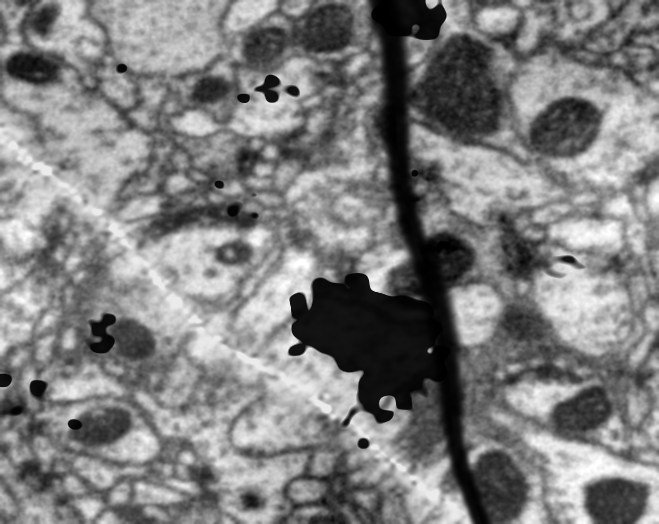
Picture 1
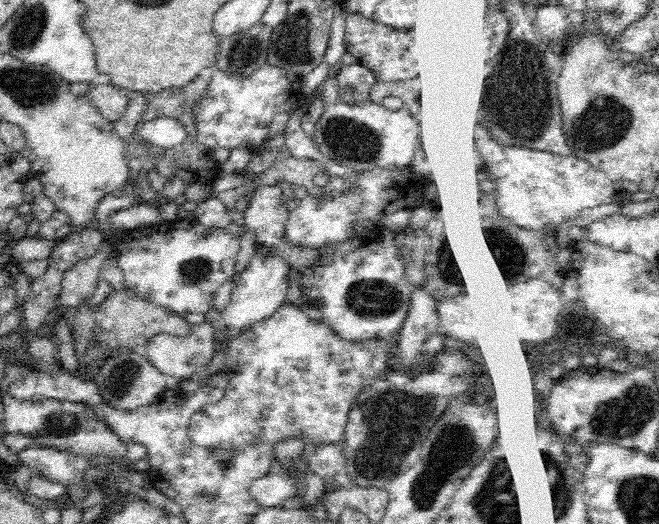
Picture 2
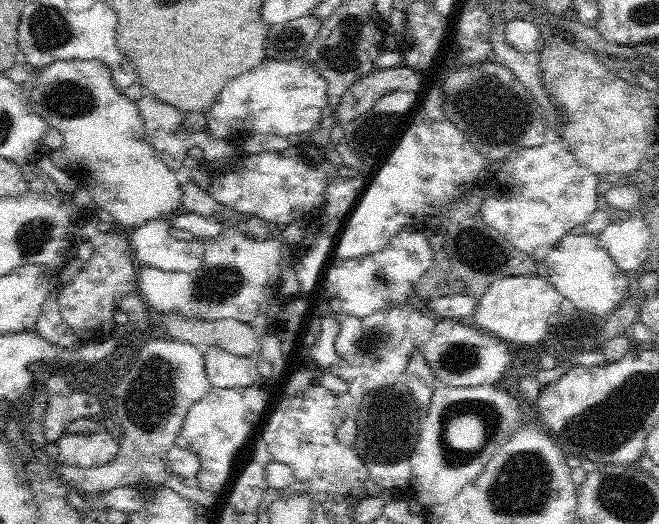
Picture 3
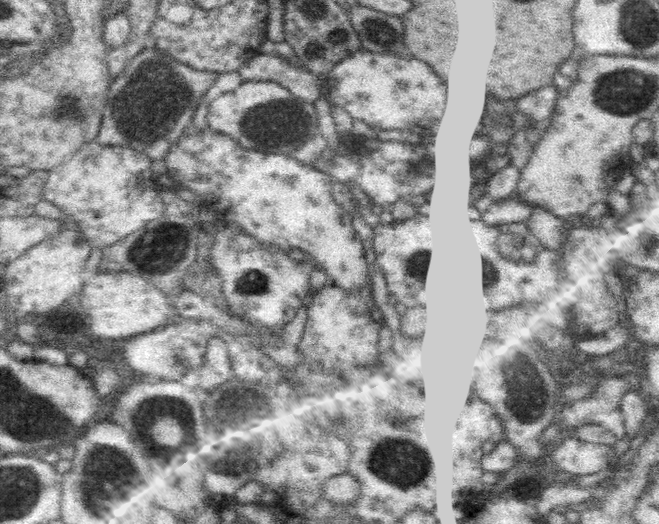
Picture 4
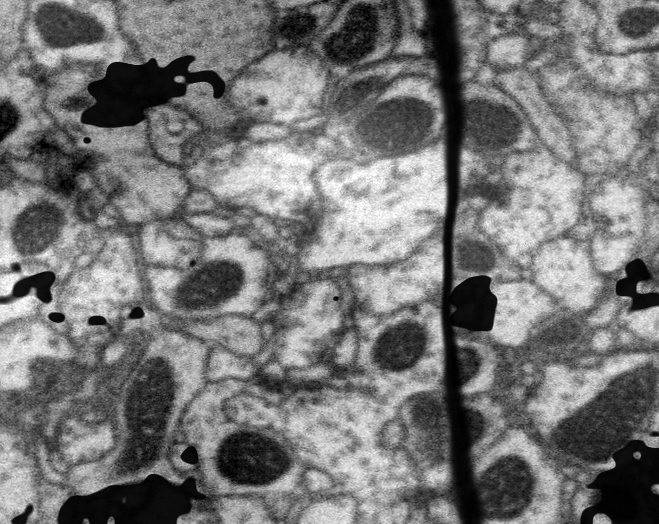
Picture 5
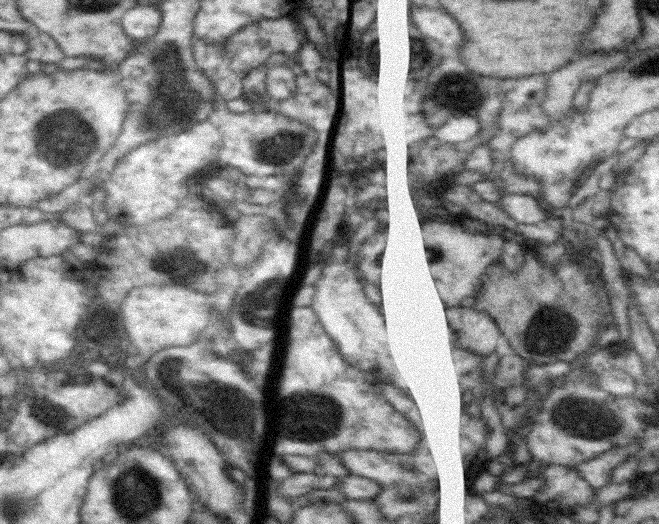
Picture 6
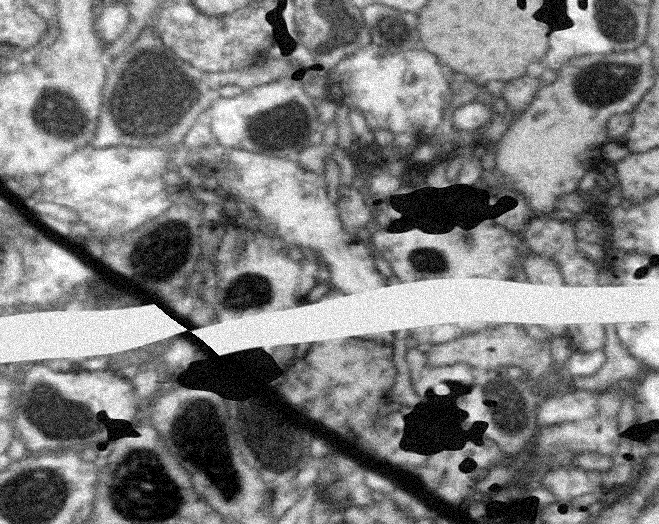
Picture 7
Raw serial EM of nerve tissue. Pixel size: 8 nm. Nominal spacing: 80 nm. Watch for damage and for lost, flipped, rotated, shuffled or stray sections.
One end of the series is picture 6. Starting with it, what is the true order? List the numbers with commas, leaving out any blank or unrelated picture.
6, 1, 2, 7, 4, 3, 5

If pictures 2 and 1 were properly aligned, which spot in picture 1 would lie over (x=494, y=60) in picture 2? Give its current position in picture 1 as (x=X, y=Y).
(x=427, y=64)

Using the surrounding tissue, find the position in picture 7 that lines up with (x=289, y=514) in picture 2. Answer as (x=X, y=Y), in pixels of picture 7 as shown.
(x=370, y=503)

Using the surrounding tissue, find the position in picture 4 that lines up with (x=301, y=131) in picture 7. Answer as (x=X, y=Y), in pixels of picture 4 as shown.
(x=297, y=131)

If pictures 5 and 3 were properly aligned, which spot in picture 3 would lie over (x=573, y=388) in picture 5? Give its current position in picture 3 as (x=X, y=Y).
(x=589, y=384)

